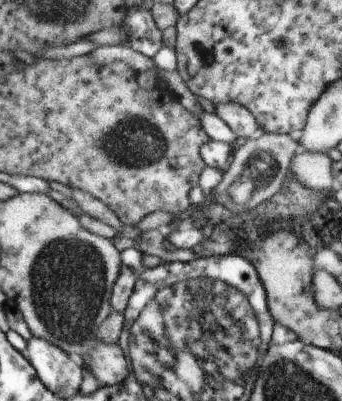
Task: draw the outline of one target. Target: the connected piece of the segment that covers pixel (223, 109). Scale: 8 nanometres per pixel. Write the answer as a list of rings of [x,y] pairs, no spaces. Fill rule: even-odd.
[[[225,102],[215,106],[216,115],[229,127],[229,130],[238,138],[256,139],[264,132],[251,116],[251,112],[240,104]]]

